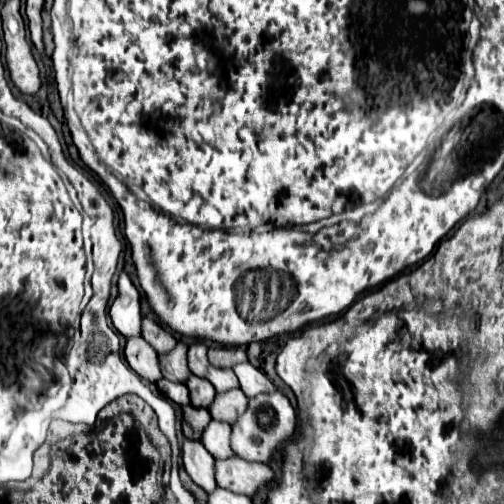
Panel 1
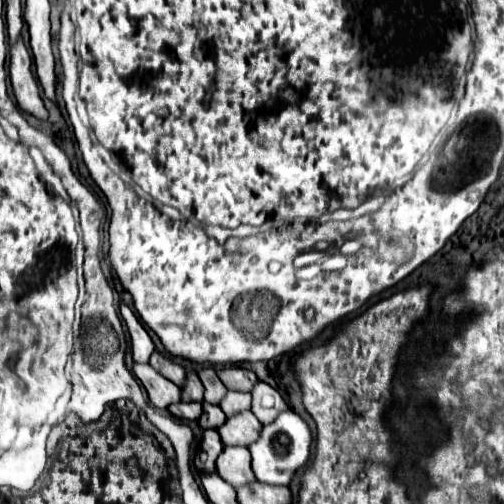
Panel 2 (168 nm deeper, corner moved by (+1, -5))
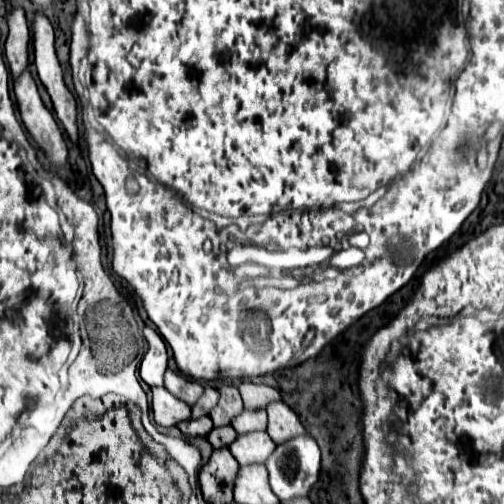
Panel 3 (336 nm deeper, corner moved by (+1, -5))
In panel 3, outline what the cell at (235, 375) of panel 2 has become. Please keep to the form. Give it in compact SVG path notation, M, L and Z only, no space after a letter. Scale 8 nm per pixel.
M239 380L237 388L239 388L243 404L247 408L265 408L267 402L281 398L279 392L267 384L255 384L249 380Z

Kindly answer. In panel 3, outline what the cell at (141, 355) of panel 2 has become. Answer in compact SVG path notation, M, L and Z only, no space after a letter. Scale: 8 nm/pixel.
M143 328L143 336L149 344L149 350L141 362L141 378L149 386L163 386L163 374L167 370L165 342L153 328Z

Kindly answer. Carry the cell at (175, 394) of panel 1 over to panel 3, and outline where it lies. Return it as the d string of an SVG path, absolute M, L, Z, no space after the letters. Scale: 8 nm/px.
M201 416L201 418L191 418L191 420L185 420L185 422L179 422L177 428L181 428L183 434L191 434L191 436L205 436L211 428L213 428L213 422L209 416Z

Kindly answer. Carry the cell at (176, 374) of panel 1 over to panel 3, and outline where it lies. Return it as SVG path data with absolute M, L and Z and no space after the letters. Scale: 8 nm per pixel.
M203 386L201 398L193 404L193 418L199 418L201 414L209 414L209 410L217 404L217 390L213 386Z

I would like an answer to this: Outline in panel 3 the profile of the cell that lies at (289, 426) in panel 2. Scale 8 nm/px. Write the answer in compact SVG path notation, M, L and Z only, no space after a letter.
M299 434L293 436L291 440L279 444L273 454L267 458L265 468L269 472L269 486L273 494L279 500L289 500L297 496L307 496L309 488L317 482L319 478L319 468L321 468L321 458L319 458L319 446L309 434Z

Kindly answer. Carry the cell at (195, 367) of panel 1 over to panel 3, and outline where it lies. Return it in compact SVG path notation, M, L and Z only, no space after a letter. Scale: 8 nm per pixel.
M233 384L217 386L217 392L219 392L219 402L215 404L215 408L211 408L209 416L215 426L225 426L231 422L233 416L237 416L243 410L243 402L239 390Z

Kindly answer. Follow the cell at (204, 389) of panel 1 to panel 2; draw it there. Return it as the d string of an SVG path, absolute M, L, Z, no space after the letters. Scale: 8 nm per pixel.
M203 402L203 416L199 418L199 426L201 428L213 428L213 430L217 430L219 426L223 426L225 424L225 414L223 414L223 410L219 408L219 406L209 406L207 402Z

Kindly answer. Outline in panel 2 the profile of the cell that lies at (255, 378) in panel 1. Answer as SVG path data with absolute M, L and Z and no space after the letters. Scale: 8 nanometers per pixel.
M259 382L253 388L251 394L253 394L253 408L251 408L251 412L261 420L261 424L273 422L281 410L289 408L285 404L285 400L281 398L281 394L275 388L271 388L269 384L265 384L265 382Z

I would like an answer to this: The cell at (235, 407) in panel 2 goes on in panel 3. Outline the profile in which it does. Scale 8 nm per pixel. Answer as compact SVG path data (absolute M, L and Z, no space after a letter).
M245 408L239 416L233 418L231 426L237 430L237 434L245 434L245 432L253 432L253 430L265 430L265 410L249 410Z

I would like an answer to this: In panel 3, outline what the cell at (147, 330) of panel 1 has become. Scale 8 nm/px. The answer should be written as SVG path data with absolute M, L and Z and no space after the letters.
M167 368L165 372L165 388L175 394L177 398L183 398L183 402L187 402L189 406L193 402L197 402L197 398L201 396L201 384L187 378L187 376L181 376L179 372L173 372L171 368Z

